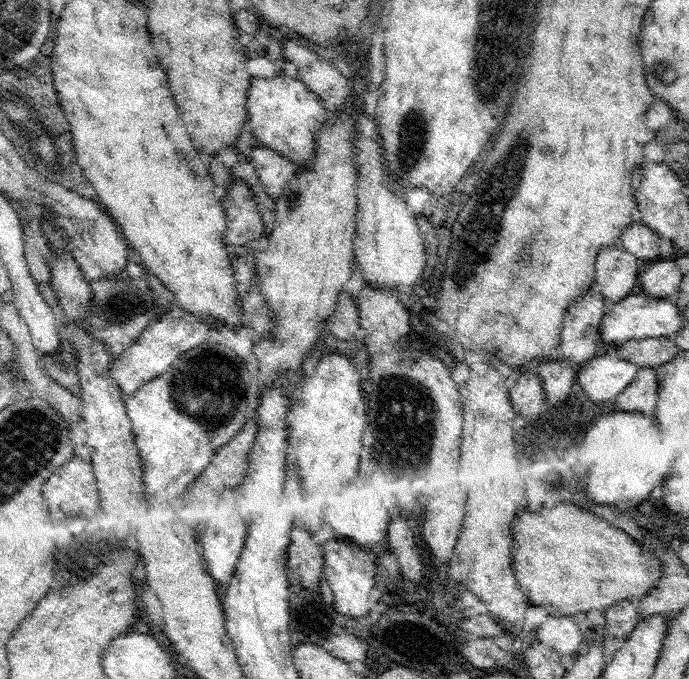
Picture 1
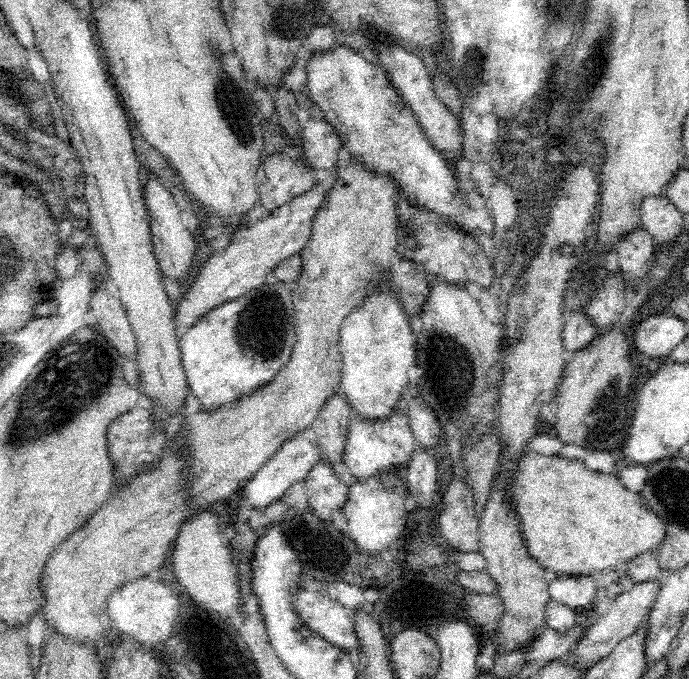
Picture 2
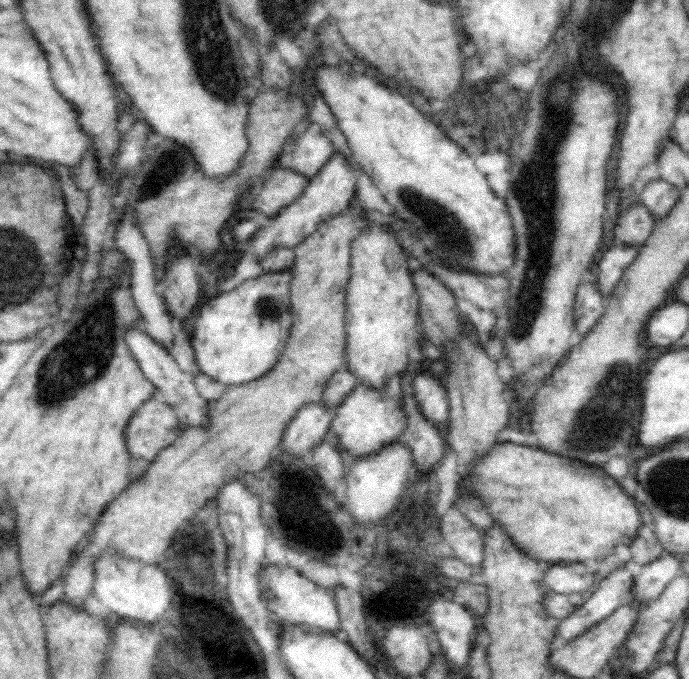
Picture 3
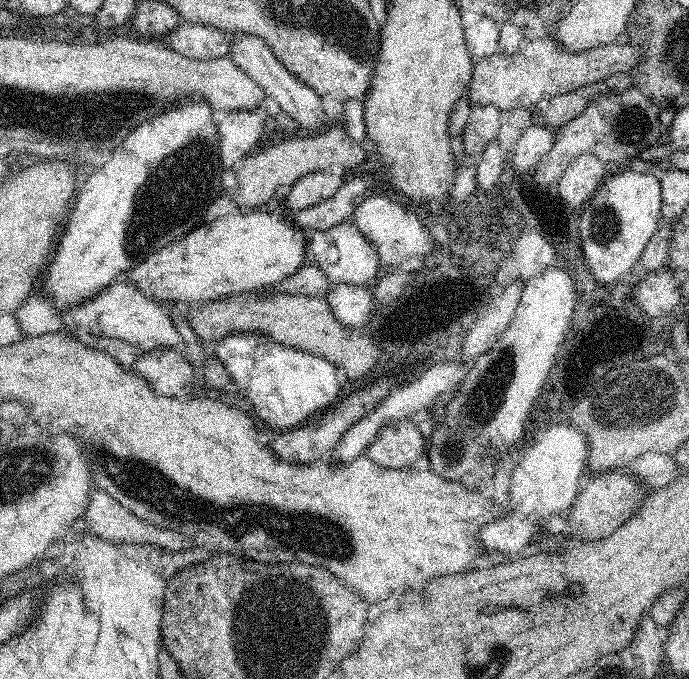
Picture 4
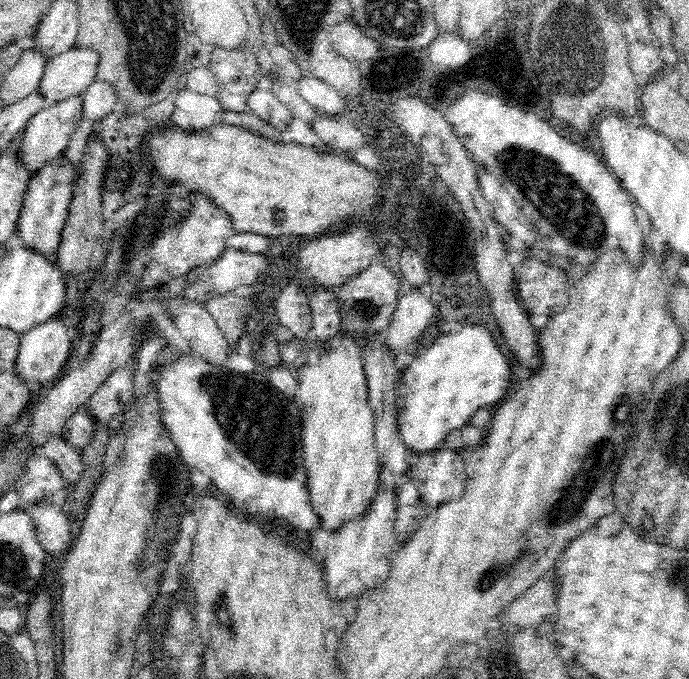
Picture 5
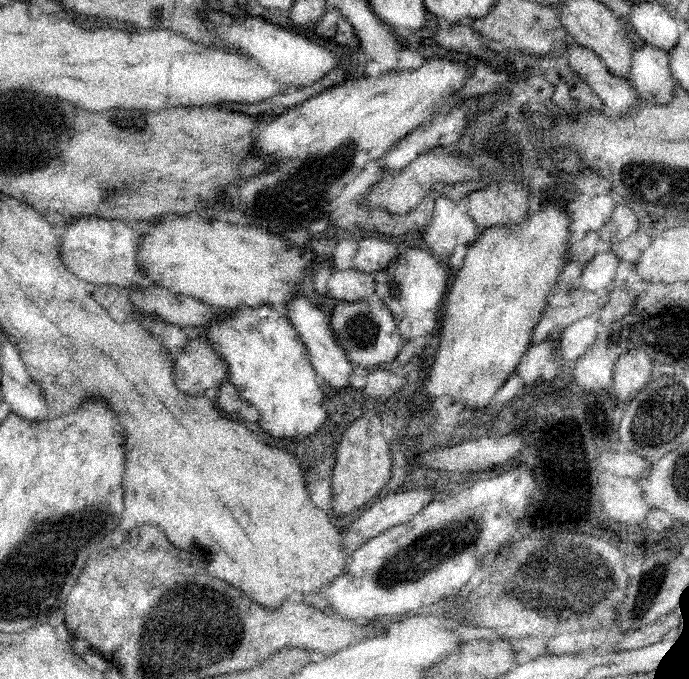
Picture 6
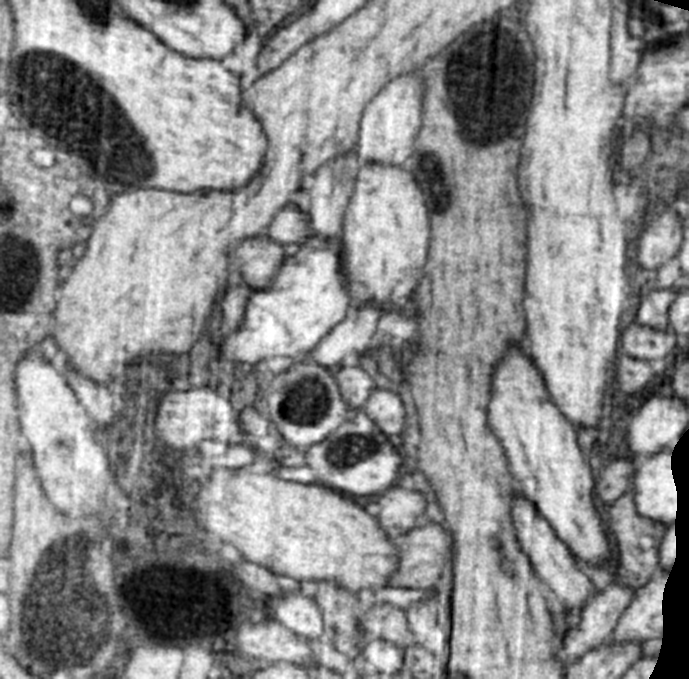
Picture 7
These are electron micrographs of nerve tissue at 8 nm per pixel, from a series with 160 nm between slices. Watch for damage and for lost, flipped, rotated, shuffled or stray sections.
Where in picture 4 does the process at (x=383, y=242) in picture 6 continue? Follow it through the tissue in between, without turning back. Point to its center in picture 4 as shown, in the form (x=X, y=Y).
(x=310, y=189)

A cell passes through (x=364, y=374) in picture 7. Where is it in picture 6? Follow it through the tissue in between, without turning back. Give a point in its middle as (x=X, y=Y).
(x=345, y=285)

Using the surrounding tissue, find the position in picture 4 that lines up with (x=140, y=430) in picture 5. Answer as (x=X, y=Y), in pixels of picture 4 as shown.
(x=143, y=72)

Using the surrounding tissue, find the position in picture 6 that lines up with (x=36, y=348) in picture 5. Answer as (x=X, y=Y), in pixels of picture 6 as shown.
(x=413, y=0)

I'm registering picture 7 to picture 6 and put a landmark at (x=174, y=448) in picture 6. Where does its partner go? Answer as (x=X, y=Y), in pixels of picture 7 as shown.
(x=182, y=236)

